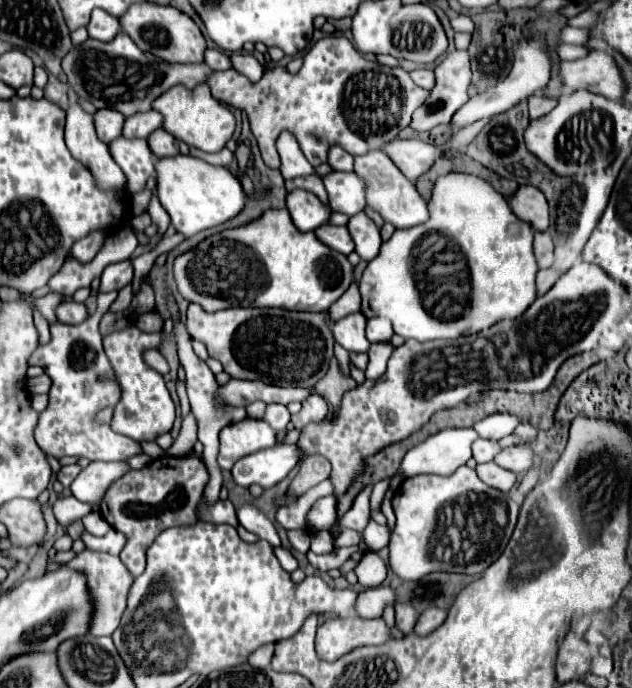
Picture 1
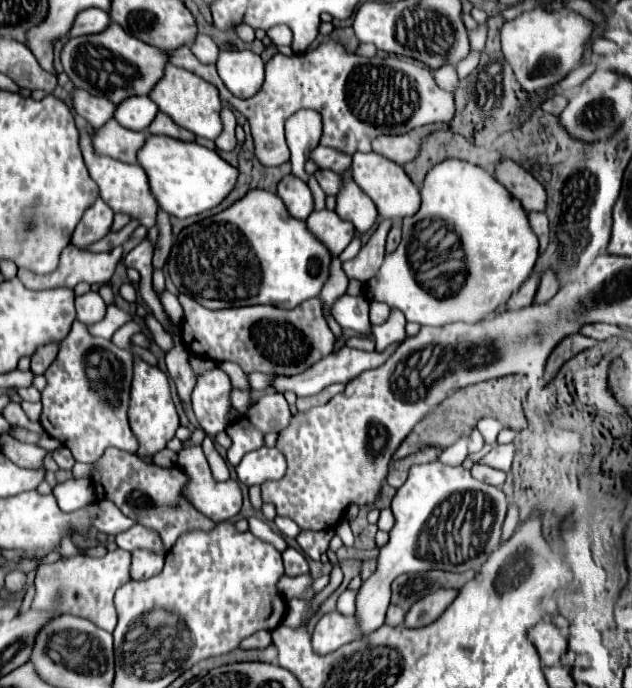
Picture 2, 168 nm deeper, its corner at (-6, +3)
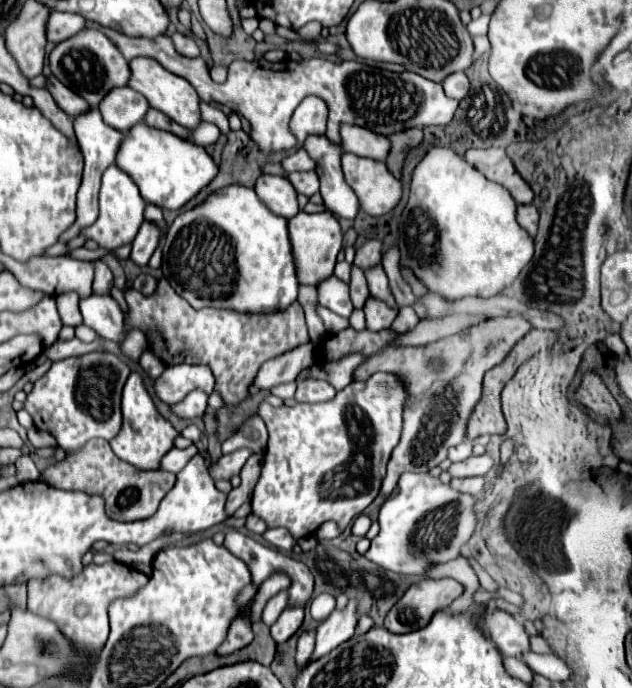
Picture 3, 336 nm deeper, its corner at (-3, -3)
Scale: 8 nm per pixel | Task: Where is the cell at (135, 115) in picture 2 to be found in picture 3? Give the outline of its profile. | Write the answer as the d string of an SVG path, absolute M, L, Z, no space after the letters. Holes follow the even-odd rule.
M116 87L116 91L110 91L106 99L100 101L98 109L104 123L126 133L132 125L144 119L148 111L148 101L138 91L132 91L132 87Z

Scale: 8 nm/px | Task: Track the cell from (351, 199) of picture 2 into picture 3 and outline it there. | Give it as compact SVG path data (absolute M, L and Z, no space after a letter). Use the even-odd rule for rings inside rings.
M310 135L304 141L304 149L308 151L308 155L312 155L312 161L316 163L320 195L324 199L326 209L334 215L354 219L360 205L356 193L346 185L342 175L342 149L336 147L336 143L332 143L326 135Z

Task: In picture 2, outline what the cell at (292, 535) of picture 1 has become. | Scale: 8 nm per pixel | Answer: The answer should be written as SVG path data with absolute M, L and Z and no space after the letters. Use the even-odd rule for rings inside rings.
M275 517L275 525L279 527L279 531L285 535L285 537L297 537L301 533L301 527L297 523L293 523L291 519L287 517Z

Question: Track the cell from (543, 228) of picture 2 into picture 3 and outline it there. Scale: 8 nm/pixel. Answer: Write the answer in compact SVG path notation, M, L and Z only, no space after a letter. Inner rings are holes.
M532 203L530 205L518 205L516 219L518 219L520 227L528 231L530 237L536 235L536 231L538 231L538 211L536 211L536 207Z

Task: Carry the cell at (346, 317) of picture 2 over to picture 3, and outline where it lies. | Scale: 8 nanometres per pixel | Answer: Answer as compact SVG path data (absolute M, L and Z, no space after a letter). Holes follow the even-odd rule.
M330 275L316 289L318 289L318 303L320 305L332 309L334 313L338 313L346 319L350 317L354 307L352 307L350 295L348 295L348 285L344 281L340 281L336 275Z

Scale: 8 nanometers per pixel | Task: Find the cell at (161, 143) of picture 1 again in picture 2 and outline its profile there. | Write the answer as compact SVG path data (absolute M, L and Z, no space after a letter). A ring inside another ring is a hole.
M159 113L155 117L155 121L149 125L149 133L151 135L165 135L165 137L173 137L179 141L195 141L195 135L179 125L175 125L169 117L165 117L163 113Z

